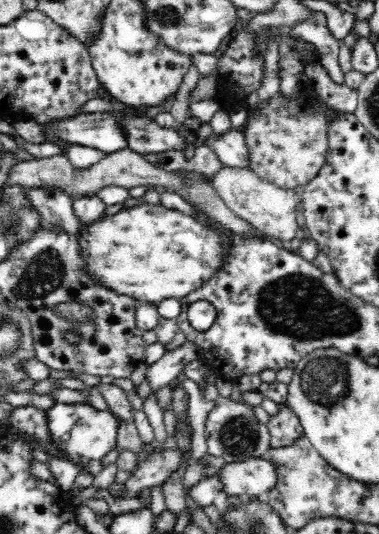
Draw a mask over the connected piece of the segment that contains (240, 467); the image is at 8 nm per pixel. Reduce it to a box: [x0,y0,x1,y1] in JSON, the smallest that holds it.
[219,456,279,500]

